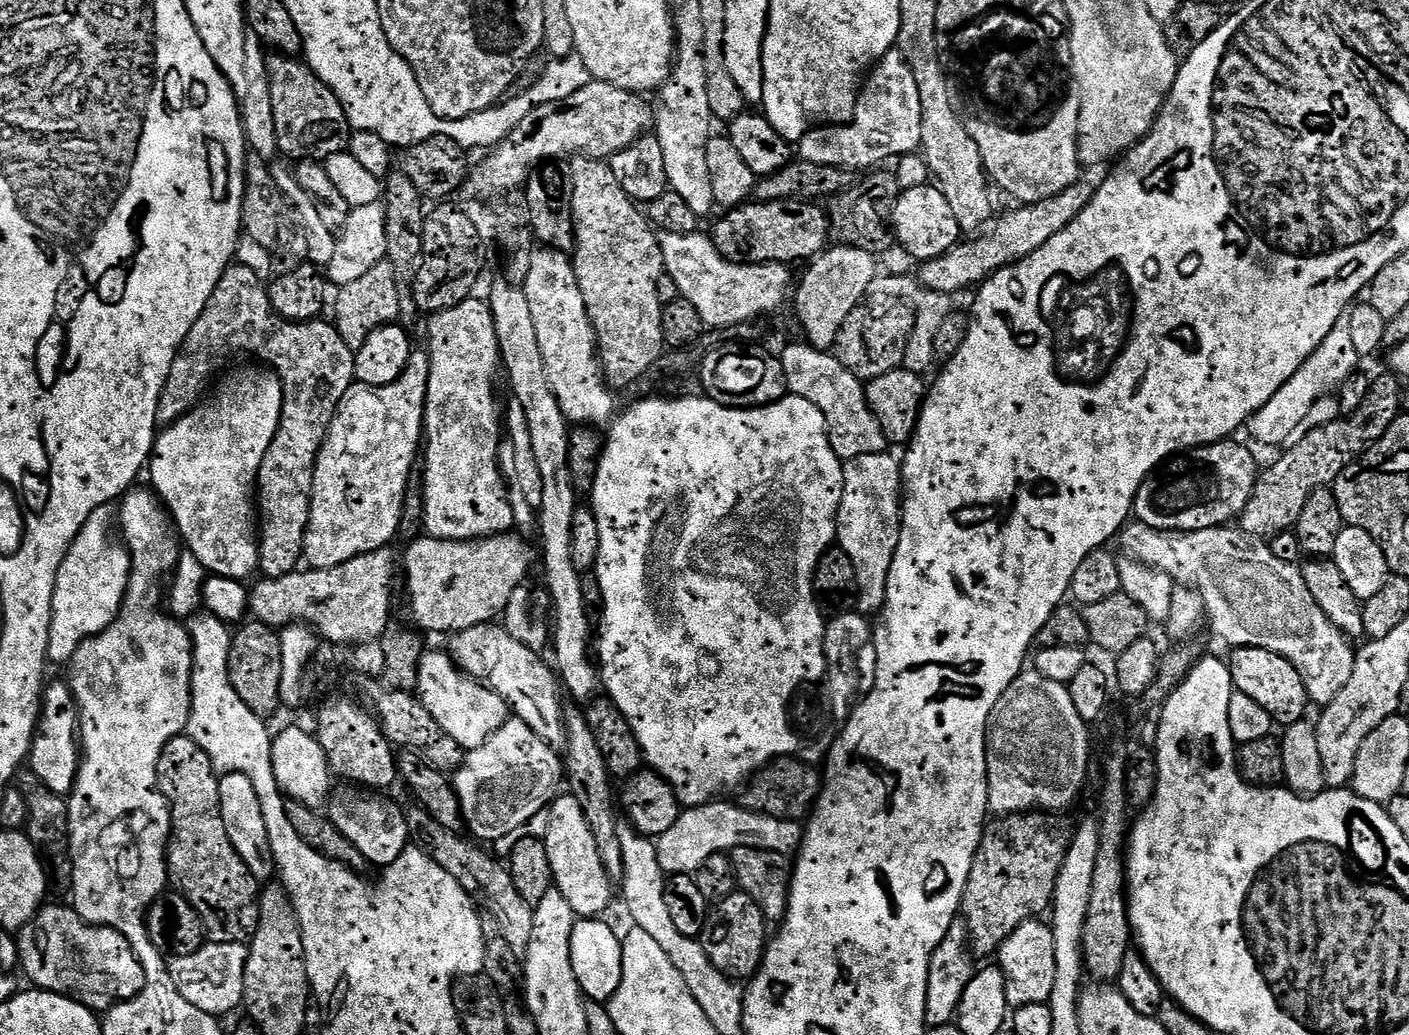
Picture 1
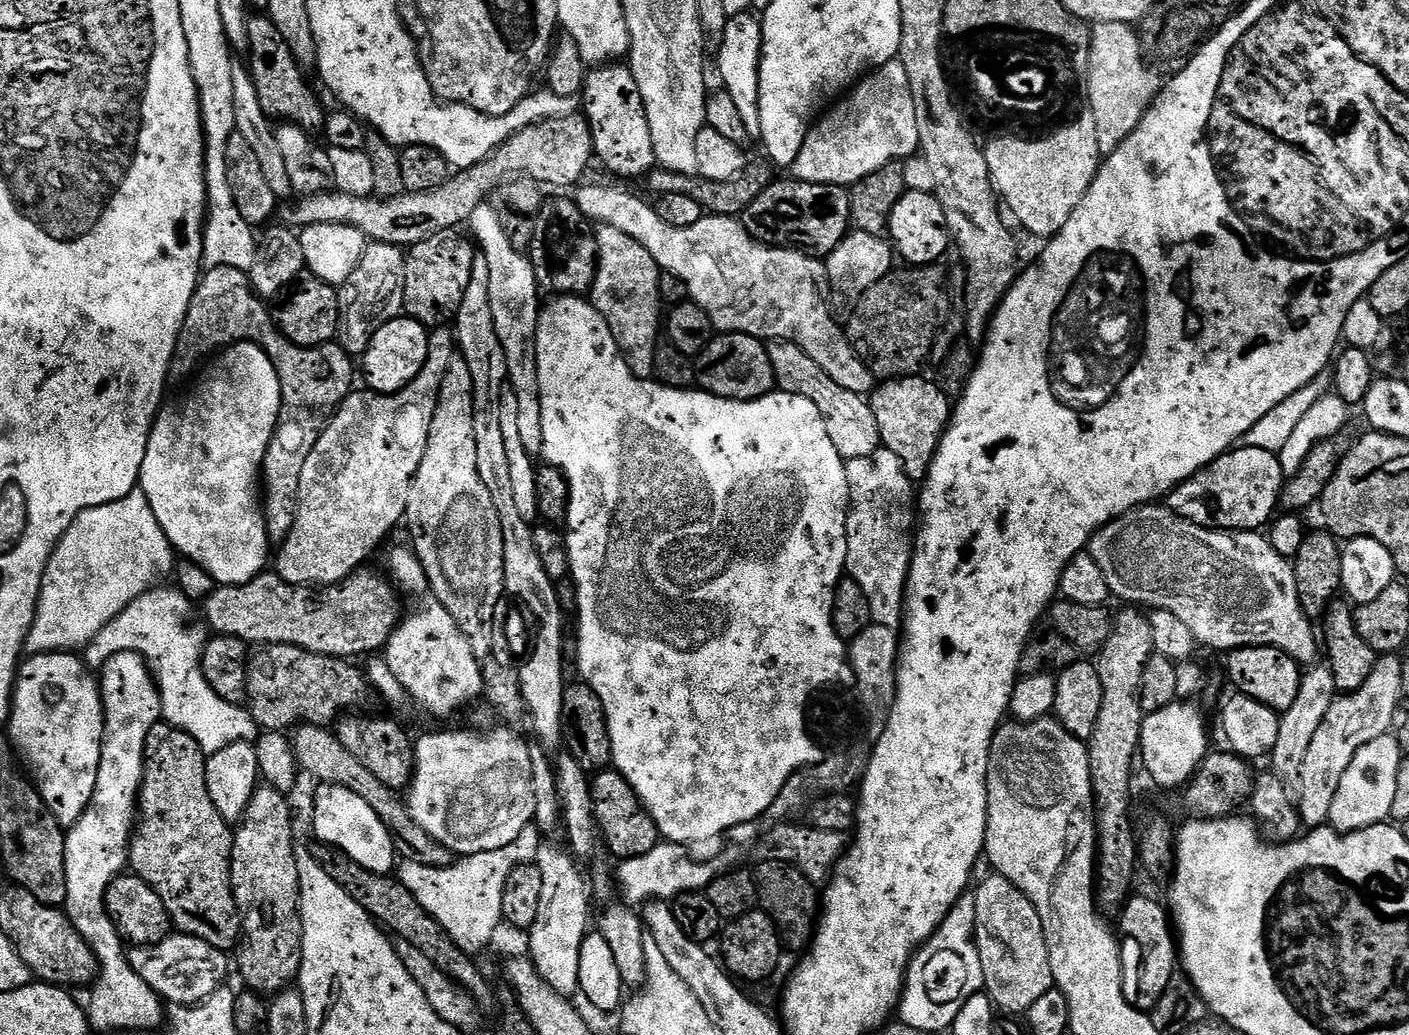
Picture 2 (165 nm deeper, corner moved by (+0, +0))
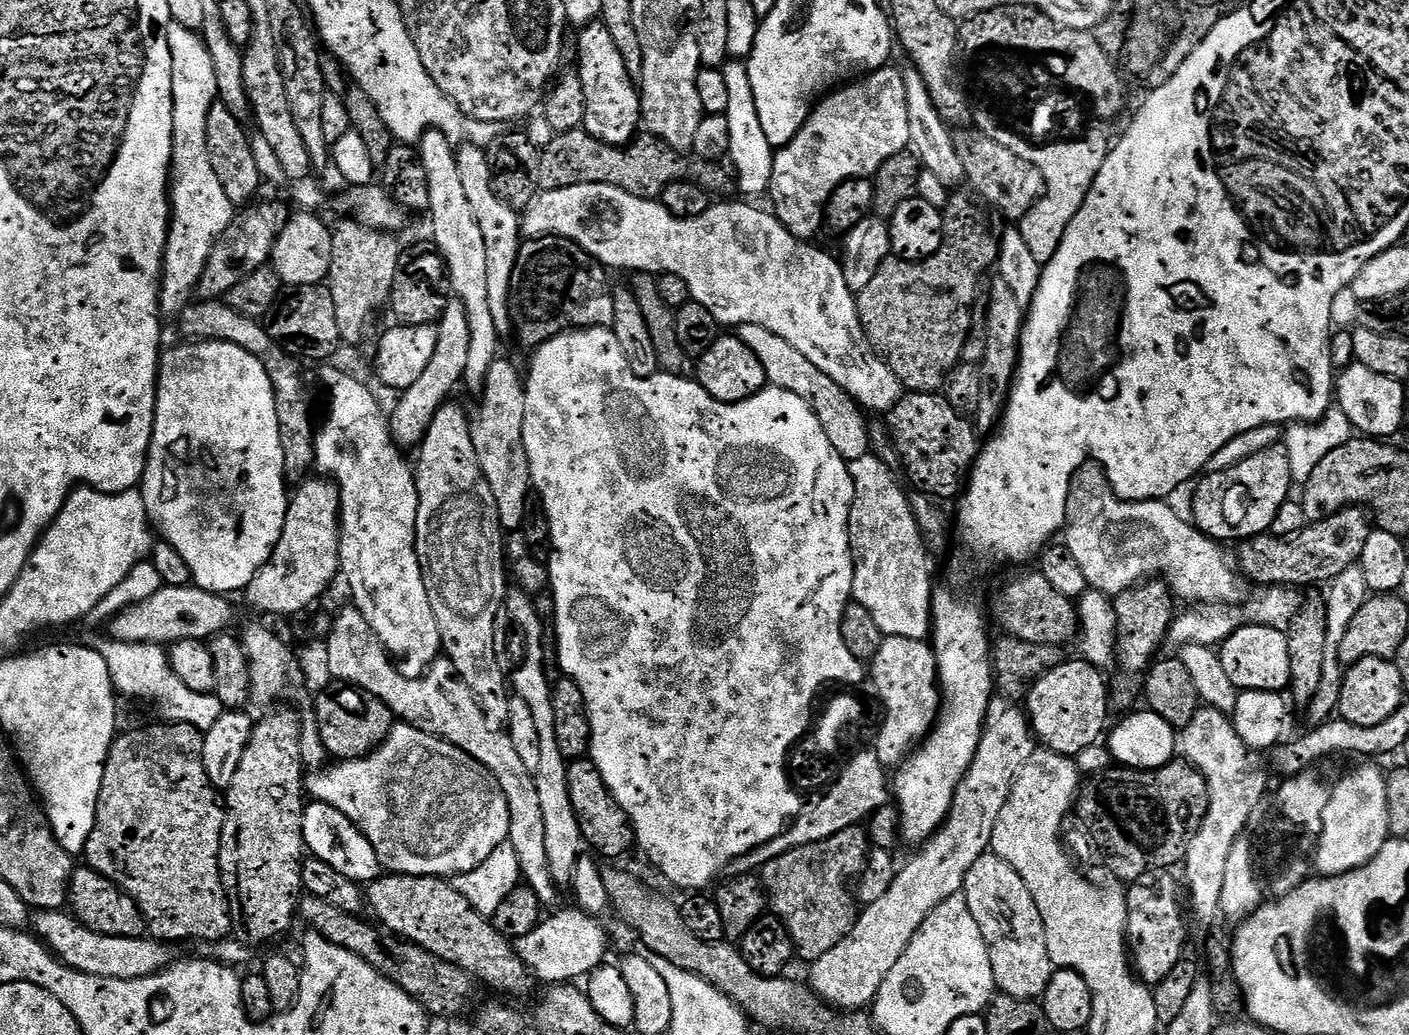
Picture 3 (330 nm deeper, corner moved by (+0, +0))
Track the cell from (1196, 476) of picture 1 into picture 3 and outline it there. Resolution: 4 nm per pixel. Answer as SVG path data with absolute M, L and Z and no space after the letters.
M1279 443L1254 454L1250 458L1246 458L1242 462L1238 462L1234 466L1230 466L1226 470L1208 472L1196 486L1196 493L1192 496L1191 523L1195 524L1211 540L1217 542L1225 542L1224 540L1243 542L1249 540L1252 536L1263 536L1271 529L1274 514L1278 514L1278 510L1290 499L1291 492L1288 491L1293 490L1294 483L1291 478L1287 450L1283 443Z

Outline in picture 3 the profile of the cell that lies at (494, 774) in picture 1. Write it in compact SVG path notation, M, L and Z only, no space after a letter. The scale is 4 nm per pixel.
M403 722L393 723L390 734L380 743L380 747L376 751L370 752L367 756L357 760L341 760L333 763L333 765L333 768L325 766L313 771L307 777L307 795L313 801L334 806L334 810L342 810L342 814L346 814L346 818L350 818L350 822L354 822L358 826L358 830L362 830L364 837L374 846L374 850L380 859L381 869L387 870L389 873L401 876L455 878L464 875L470 868L482 866L482 862L486 862L486 858L490 858L490 854L494 854L494 850L498 850L498 846L505 844L508 839L510 806L506 802L506 794L502 792L502 786L496 781L494 774L490 774L490 770L486 770L486 766L482 766L482 762L470 758L470 754L458 750L458 746L454 746L445 740L439 740L436 736L426 734L414 726Z

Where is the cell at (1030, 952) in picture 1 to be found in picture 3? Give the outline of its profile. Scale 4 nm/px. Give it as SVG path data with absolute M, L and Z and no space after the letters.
M986 854L978 858L974 866L970 866L970 874L966 874L964 879L963 893L970 906L970 914L974 914L974 922L978 922L978 930L982 930L997 989L1005 996L1039 1001L1046 986L1050 986L1054 965L1050 958L1050 950L1046 950L1046 930L1042 926L1042 914L1038 914L1038 906L1026 882L1022 882L1018 870L1014 870L1014 866L1010 866L1010 862L1006 862L1001 856Z

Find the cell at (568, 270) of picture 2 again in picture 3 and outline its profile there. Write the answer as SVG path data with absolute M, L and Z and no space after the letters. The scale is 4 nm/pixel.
M561 236L528 238L520 246L518 279L514 284L514 300L520 303L520 340L535 350L563 332L577 328L611 328L614 322L614 288L608 285L609 269L605 268L582 246Z

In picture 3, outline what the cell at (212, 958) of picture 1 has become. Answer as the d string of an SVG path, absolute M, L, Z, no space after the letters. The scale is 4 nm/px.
M40 910L31 917L35 935L54 953L57 960L74 970L102 978L146 978L163 972L174 957L167 943L155 938L114 938L101 932L92 932L75 915L64 910Z

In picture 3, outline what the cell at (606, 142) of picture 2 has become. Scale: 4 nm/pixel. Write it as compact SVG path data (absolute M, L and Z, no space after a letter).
M597 18L585 24L580 32L580 65L582 90L586 94L586 118L582 125L585 132L607 144L631 144L642 128L640 115L640 90L637 81L626 70L622 53L604 21Z

